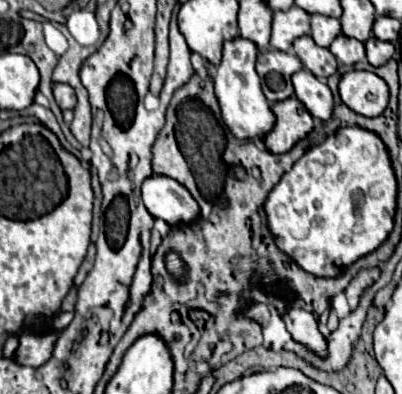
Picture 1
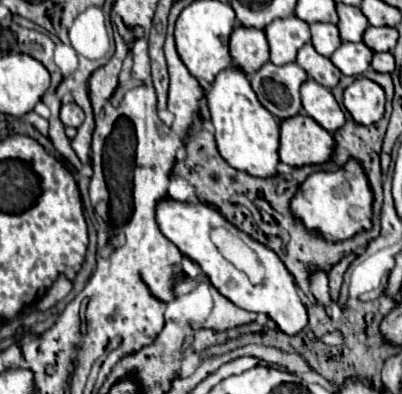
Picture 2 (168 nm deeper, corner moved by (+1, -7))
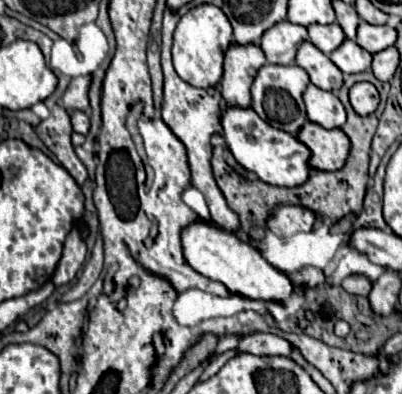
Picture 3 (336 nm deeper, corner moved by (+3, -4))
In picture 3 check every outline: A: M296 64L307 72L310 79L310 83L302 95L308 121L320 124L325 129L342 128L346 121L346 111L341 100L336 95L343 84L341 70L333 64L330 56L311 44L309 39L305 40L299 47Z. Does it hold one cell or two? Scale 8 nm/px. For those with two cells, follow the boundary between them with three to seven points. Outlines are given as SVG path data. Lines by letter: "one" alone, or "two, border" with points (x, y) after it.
A: two, border (310, 83), (323, 89), (335, 93)

